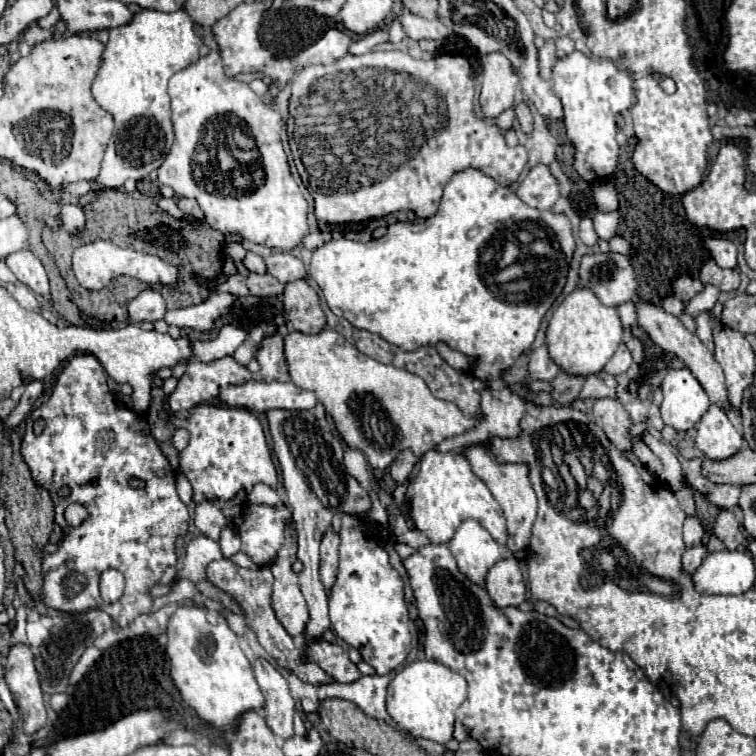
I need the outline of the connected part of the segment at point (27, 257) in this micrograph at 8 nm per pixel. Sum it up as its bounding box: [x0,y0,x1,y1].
[6,249,48,295]

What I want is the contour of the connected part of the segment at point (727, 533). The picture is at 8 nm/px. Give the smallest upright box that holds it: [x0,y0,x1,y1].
[714,509,746,549]

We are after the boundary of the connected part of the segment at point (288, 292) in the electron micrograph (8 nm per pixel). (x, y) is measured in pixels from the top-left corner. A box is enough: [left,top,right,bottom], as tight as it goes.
[284,279,326,333]

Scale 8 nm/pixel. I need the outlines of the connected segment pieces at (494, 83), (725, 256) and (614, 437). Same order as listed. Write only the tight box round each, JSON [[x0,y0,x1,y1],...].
[[480,53,518,119],[704,239,738,269],[592,399,632,453]]

